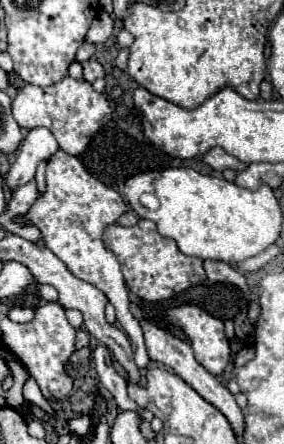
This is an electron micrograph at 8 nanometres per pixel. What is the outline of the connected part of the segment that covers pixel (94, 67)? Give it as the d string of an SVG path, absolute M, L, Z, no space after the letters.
M89 59L89 61L81 63L81 65L83 65L83 79L85 79L85 81L93 83L95 79L103 77L103 67L99 65L97 59Z

